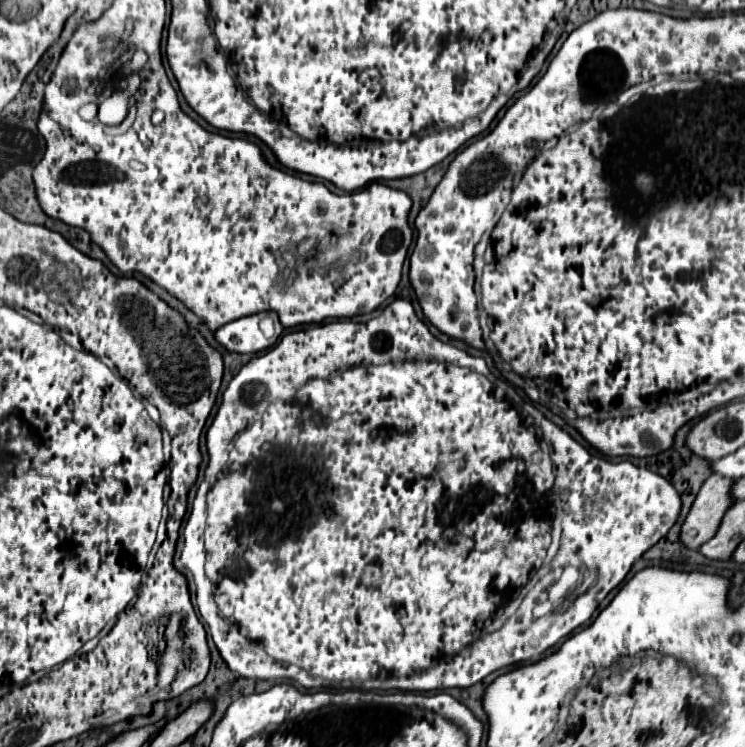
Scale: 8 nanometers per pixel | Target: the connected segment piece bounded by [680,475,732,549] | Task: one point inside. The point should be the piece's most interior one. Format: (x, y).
(710, 504)

